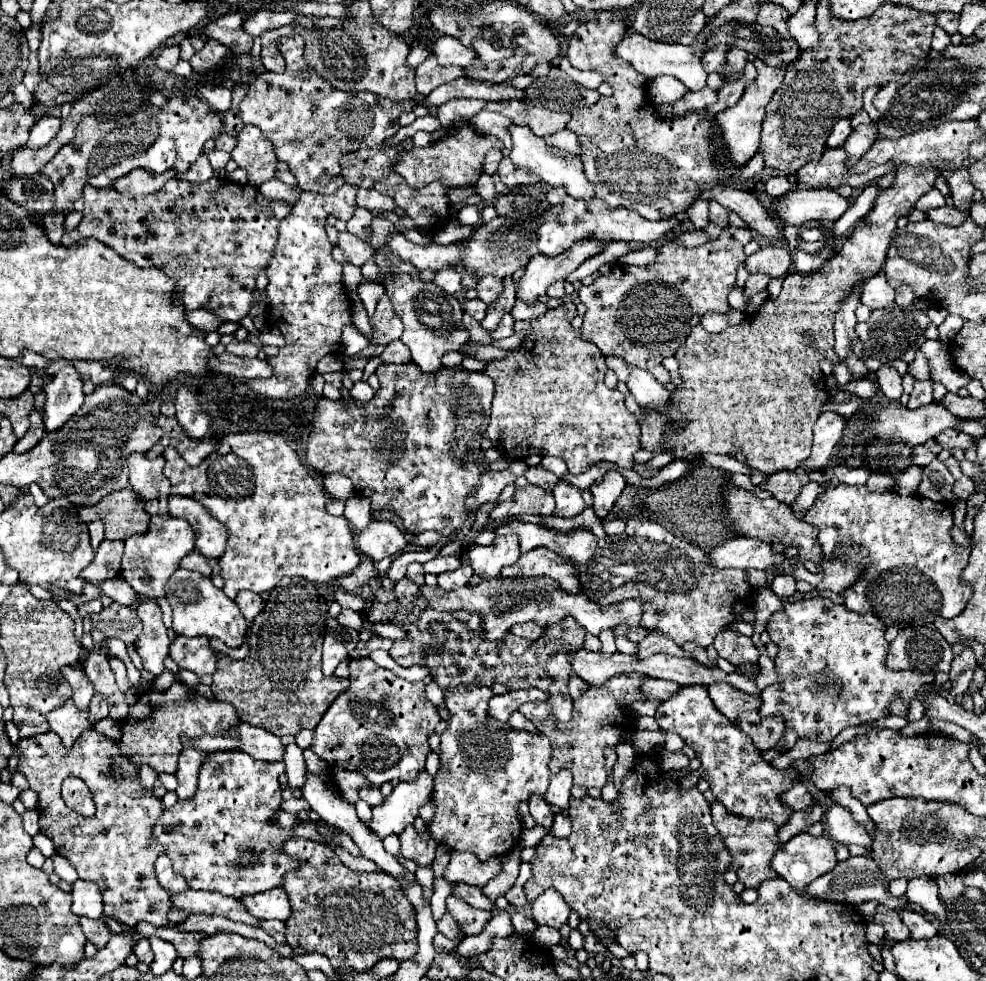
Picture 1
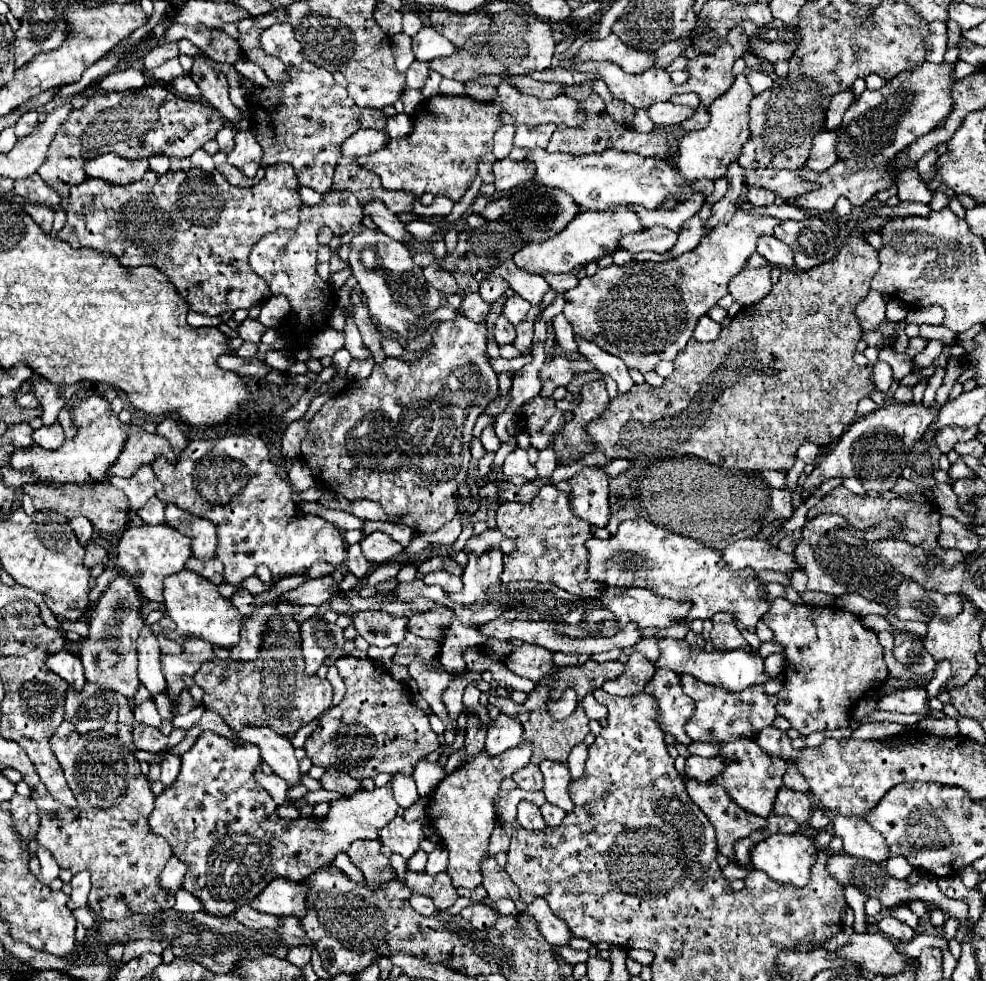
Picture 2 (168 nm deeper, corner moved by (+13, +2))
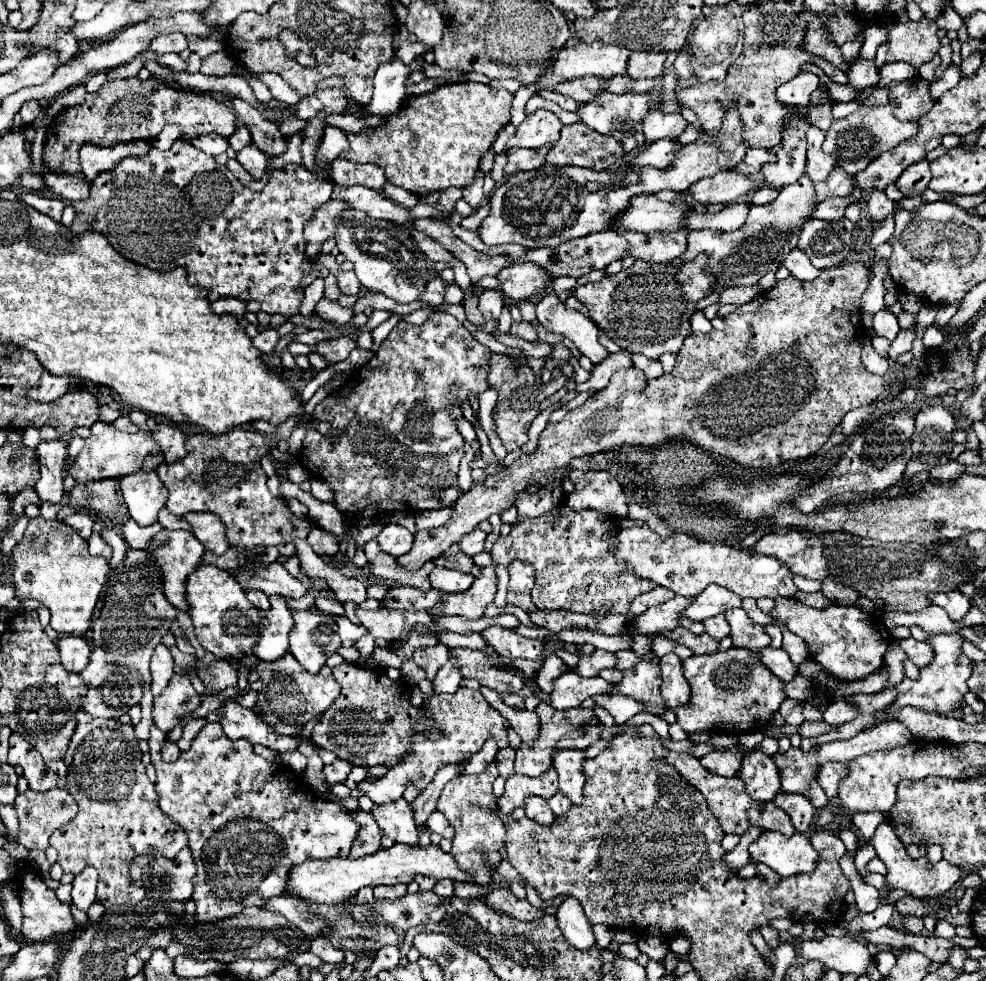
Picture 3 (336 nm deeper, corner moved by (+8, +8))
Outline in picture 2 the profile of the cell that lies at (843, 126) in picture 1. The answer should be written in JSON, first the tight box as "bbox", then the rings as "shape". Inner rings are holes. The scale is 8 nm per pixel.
{"bbox":[825,89,855,129],"shape":[[[851,89],[841,91],[841,93],[837,93],[837,95],[831,99],[829,109],[827,109],[827,121],[825,121],[827,129],[837,129],[837,127],[839,127],[841,117],[843,117],[843,111],[845,111],[853,101],[855,101],[855,93],[853,93]]]}

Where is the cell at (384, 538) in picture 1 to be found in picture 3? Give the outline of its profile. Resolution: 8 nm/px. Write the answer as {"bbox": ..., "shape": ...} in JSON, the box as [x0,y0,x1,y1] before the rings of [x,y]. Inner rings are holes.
{"bbox":[376,523,414,557],"shape":[[[392,523],[392,525],[384,525],[384,529],[376,537],[376,541],[384,553],[388,553],[392,557],[400,557],[412,549],[414,535],[406,527]]]}

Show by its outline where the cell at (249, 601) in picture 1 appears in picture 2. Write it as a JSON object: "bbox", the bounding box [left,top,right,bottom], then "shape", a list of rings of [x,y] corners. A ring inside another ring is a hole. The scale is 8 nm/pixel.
{"bbox":[231,589,255,615],"shape":[[[239,589],[237,593],[233,593],[233,597],[231,597],[231,601],[233,601],[233,605],[239,609],[239,613],[241,615],[251,615],[253,613],[253,605],[255,605],[255,599],[253,599],[253,595],[247,591],[247,589]]]}

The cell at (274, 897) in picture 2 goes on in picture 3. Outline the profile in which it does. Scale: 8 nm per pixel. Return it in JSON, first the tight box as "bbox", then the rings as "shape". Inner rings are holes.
{"bbox":[284,843,472,905],"shape":[[[396,843],[390,849],[380,849],[374,855],[366,855],[362,859],[330,859],[330,861],[304,861],[296,865],[288,875],[288,889],[284,895],[296,895],[304,901],[316,905],[336,905],[356,895],[358,889],[370,885],[396,885],[396,883],[410,883],[416,875],[426,875],[434,881],[438,879],[452,879],[452,881],[472,881],[466,873],[462,873],[450,853],[444,853],[438,845],[428,847],[410,847],[404,843]]]}

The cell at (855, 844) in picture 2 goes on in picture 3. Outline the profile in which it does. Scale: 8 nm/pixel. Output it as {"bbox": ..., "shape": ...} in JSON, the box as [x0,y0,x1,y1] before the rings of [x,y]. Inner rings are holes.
{"bbox":[868,823,962,899],"shape":[[[888,823],[878,825],[878,829],[874,833],[874,839],[870,839],[868,845],[872,845],[876,849],[876,857],[880,857],[888,865],[886,881],[892,887],[896,887],[896,889],[910,891],[918,899],[936,899],[936,897],[942,897],[956,881],[962,879],[962,871],[956,865],[950,865],[944,859],[940,863],[936,863],[936,865],[926,863],[924,857],[922,859],[910,859],[906,849],[904,849],[904,845],[900,843],[900,839],[896,837],[894,829]]]}

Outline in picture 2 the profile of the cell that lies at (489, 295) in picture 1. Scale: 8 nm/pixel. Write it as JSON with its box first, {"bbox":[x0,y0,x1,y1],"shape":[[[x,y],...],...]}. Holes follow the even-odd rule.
{"bbox":[479,275,509,303],"shape":[[[485,275],[483,283],[481,283],[481,289],[479,289],[479,295],[487,301],[487,303],[495,303],[505,291],[509,289],[509,283],[497,275]]]}

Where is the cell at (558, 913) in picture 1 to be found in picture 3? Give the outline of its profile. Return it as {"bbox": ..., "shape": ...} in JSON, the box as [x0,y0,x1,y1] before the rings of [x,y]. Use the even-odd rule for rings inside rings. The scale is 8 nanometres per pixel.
{"bbox":[556,897,594,949],"shape":[[[574,897],[564,899],[556,907],[556,921],[566,941],[576,949],[590,949],[594,945],[592,925],[586,921],[580,903]]]}

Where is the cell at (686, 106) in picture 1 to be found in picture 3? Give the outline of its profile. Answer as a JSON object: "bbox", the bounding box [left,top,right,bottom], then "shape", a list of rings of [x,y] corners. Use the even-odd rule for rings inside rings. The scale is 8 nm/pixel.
{"bbox":[644,109,688,141],"shape":[[[656,109],[648,113],[644,119],[644,135],[646,141],[658,141],[664,137],[678,137],[688,127],[688,121],[682,117],[682,113],[664,113],[662,109]]]}

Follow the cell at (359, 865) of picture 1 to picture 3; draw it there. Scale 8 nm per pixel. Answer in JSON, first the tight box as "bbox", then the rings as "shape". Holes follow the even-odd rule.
{"bbox":[434,879,454,897],"shape":[[[440,879],[434,885],[434,893],[440,897],[452,897],[454,895],[454,881],[450,879]]]}

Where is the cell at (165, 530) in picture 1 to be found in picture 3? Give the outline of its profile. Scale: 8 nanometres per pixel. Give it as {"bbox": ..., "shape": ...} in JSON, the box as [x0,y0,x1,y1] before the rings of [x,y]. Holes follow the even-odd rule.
{"bbox":[148,531,204,611],"shape":[[[158,531],[148,551],[156,557],[160,571],[164,573],[164,597],[180,611],[188,611],[184,581],[202,563],[204,545],[190,531]]]}

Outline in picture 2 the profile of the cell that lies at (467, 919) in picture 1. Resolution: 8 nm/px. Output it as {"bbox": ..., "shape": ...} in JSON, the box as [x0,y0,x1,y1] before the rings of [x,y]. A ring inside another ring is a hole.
{"bbox":[461,903,501,929],"shape":[[[485,903],[469,905],[467,909],[461,911],[461,915],[463,915],[463,919],[471,921],[471,925],[477,927],[477,929],[491,929],[499,921],[499,917],[501,917],[497,913],[497,909],[485,905]]]}

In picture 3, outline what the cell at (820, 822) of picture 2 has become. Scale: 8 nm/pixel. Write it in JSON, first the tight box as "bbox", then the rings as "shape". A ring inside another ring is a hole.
{"bbox":[816,763,846,803],"shape":[[[828,763],[822,765],[818,771],[816,781],[822,785],[822,789],[826,791],[828,803],[834,803],[836,799],[836,789],[838,789],[838,781],[846,777],[846,763]]]}

